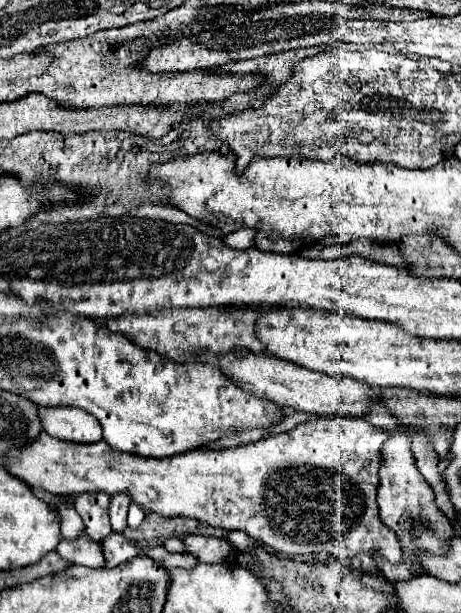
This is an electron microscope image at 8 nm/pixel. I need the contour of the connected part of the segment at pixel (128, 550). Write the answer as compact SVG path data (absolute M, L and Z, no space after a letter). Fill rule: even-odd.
M111 532L105 540L103 540L103 554L105 554L105 562L107 568L115 568L131 558L135 558L141 552L139 546L135 546L131 540L127 540L123 534L119 532Z

